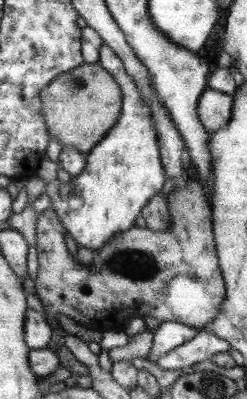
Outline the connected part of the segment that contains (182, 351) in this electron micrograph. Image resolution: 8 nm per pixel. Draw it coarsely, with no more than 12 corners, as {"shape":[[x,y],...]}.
{"shape":[[199,329],[155,361],[177,370],[228,352],[229,342]]}

